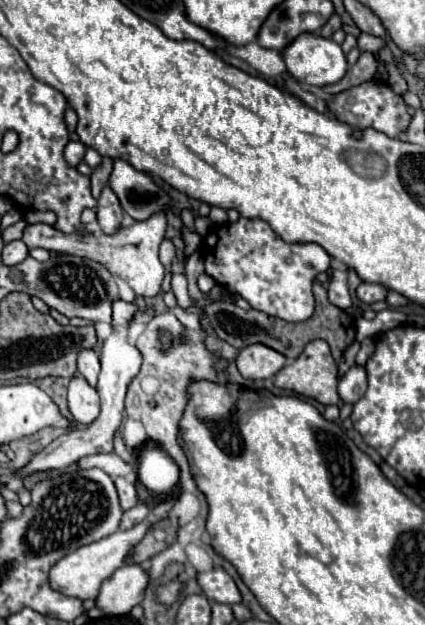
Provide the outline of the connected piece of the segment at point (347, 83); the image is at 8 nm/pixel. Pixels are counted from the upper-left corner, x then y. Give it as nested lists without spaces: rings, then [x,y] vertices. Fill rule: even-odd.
[[[361,52],[359,60],[347,70],[347,74],[345,74],[337,84],[325,86],[323,92],[327,92],[327,94],[339,94],[339,92],[343,92],[343,90],[347,90],[347,88],[359,86],[359,84],[375,78],[377,66],[379,66],[379,62],[377,62],[377,56],[375,56],[375,54],[371,54],[371,52]]]

